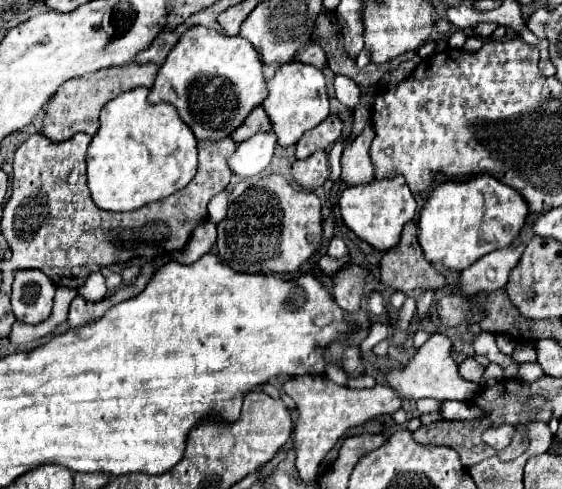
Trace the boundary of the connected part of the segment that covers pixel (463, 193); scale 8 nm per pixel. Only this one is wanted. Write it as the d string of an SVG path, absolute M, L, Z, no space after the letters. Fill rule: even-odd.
M477 175L463 183L447 181L429 195L419 213L417 237L429 263L461 273L483 255L509 247L525 225L527 215L527 201L515 189L489 175Z

